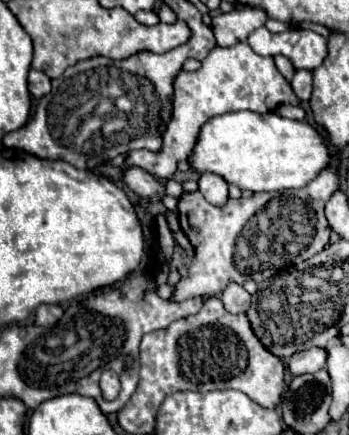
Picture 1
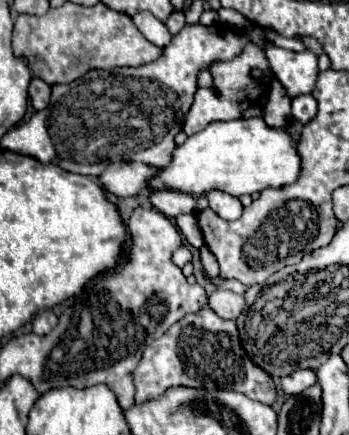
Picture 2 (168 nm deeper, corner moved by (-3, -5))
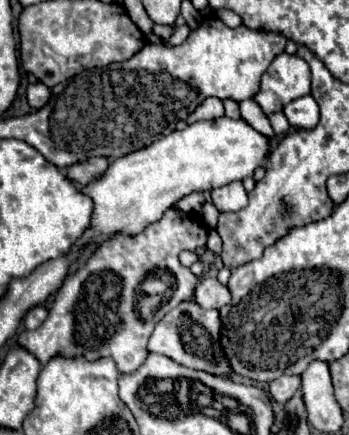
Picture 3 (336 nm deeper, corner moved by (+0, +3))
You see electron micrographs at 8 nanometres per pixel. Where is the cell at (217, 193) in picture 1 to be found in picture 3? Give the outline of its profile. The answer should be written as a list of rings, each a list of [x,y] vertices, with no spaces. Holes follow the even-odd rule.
[[[230,182],[212,190],[212,202],[220,212],[238,212],[248,202],[242,182]]]

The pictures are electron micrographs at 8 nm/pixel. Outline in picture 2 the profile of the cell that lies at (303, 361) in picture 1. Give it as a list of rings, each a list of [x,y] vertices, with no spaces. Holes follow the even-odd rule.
[[[295,370],[281,380],[281,388],[283,388],[283,392],[295,396],[295,394],[303,392],[305,388],[313,386],[315,382],[317,382],[315,370]]]

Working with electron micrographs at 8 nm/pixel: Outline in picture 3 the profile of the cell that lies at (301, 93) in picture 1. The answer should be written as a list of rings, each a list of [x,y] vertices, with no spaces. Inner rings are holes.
[[[302,96],[302,98],[292,100],[284,108],[284,114],[286,114],[290,126],[292,128],[298,128],[298,130],[310,130],[320,120],[318,104],[316,104],[316,100],[312,96]]]

